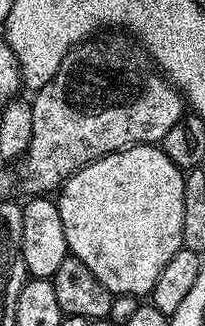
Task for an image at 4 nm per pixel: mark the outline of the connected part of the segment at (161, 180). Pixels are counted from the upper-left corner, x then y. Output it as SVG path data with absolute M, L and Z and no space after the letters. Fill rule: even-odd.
M150 144L147 146L128 146L125 150L120 150L114 154L103 156L99 160L95 160L91 164L84 166L82 170L76 170L65 185L61 187L56 195L55 201L59 208L59 217L63 219L63 236L67 236L67 244L69 245L70 255L79 260L83 260L83 264L87 264L87 268L91 268L91 272L95 272L95 276L99 276L102 284L116 295L148 295L153 289L155 280L159 280L159 272L163 272L163 268L167 264L167 260L171 260L171 256L175 256L175 252L179 252L183 248L181 237L183 236L183 200L185 199L185 174L180 166L170 160L161 150L160 145Z

